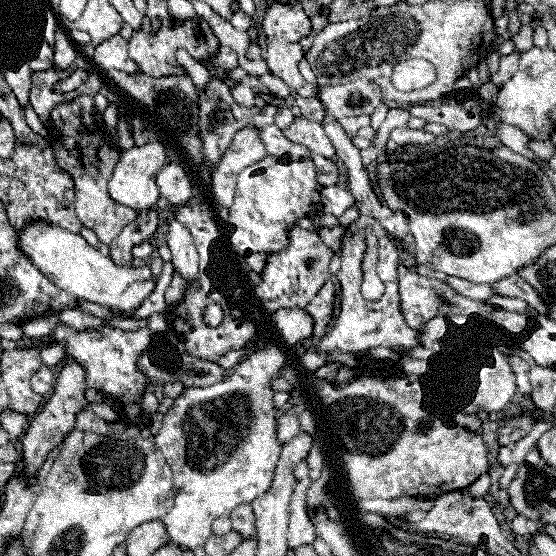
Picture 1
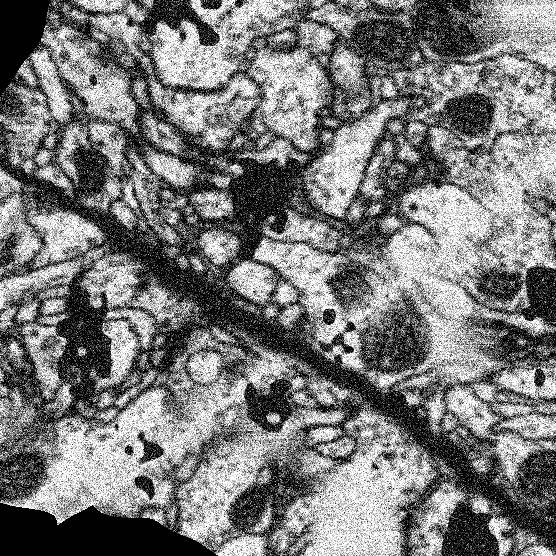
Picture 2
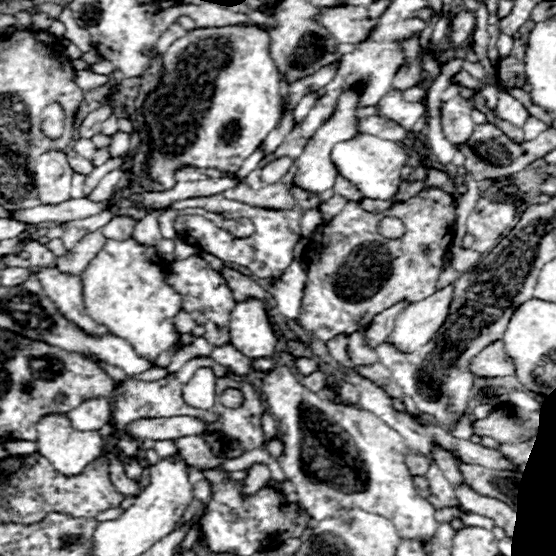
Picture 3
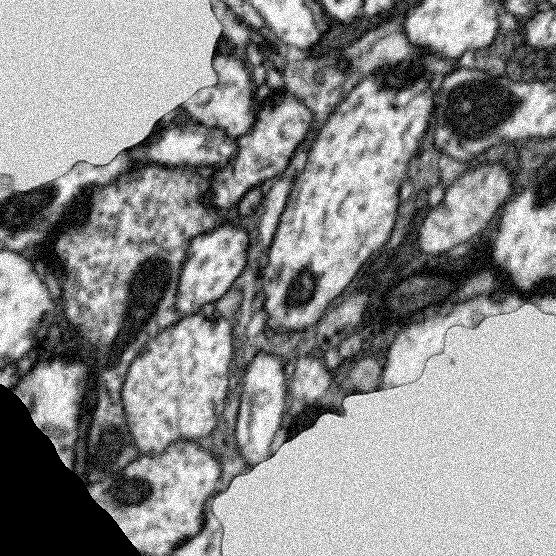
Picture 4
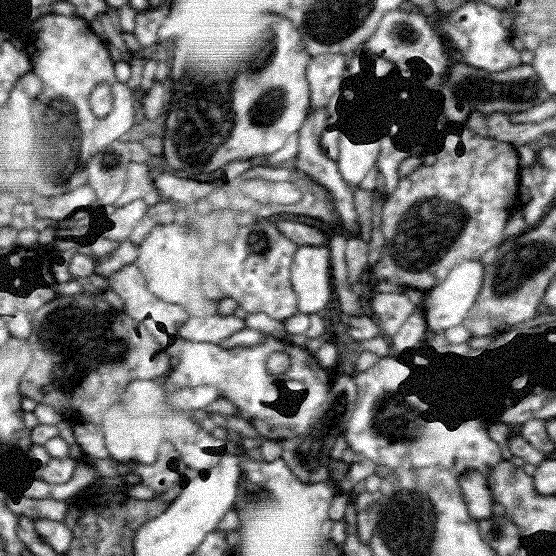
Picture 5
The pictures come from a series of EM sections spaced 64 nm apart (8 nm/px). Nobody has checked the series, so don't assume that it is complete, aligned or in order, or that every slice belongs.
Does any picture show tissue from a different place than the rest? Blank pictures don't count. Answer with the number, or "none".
4

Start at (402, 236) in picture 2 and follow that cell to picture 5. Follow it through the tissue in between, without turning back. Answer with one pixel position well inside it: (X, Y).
(141, 398)

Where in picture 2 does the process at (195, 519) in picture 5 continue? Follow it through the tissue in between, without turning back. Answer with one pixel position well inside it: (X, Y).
(334, 176)

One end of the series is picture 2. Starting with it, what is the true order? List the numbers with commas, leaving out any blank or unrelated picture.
2, 3, 1, 5

